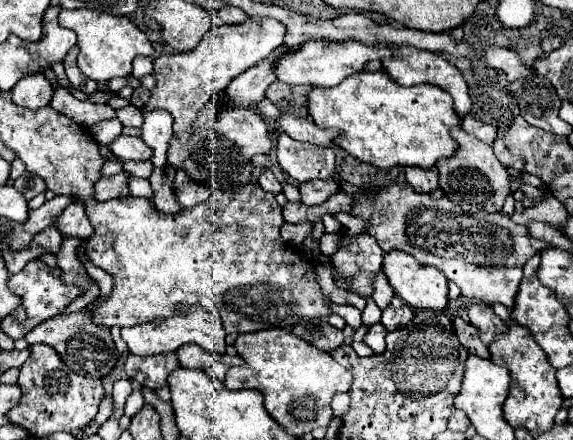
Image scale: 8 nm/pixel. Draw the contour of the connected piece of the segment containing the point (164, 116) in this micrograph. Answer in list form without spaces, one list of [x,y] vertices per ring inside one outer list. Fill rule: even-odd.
[[[152,110],[144,114],[142,140],[154,150],[154,156],[152,156],[154,166],[166,164],[166,150],[172,138],[172,122],[174,120],[170,112],[164,112],[164,110]]]

